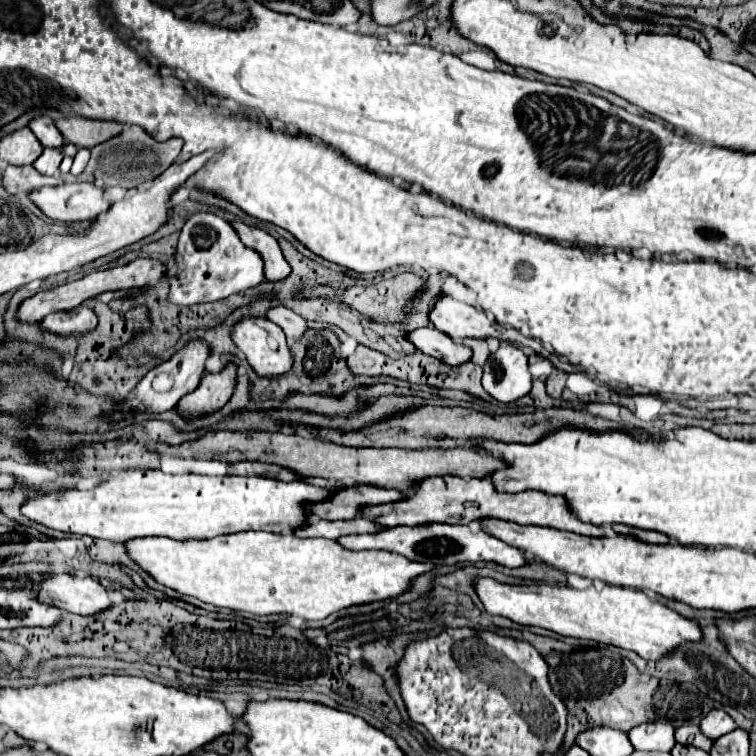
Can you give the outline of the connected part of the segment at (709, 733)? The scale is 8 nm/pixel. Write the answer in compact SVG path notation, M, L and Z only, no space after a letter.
M712 709L712 711L702 719L700 729L702 729L702 733L704 733L706 737L718 739L718 737L734 731L734 729L736 729L736 723L734 723L734 719L732 719L728 713L724 713L724 711L720 711L720 709Z

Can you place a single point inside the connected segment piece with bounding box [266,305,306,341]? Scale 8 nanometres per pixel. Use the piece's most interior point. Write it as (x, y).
(293, 326)

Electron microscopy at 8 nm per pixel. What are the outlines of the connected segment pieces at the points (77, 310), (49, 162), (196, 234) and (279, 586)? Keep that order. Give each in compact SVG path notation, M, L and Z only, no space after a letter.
M74 307L70 311L60 311L60 313L52 313L48 317L42 319L42 329L48 329L52 333L88 333L96 327L98 317L96 313L86 307Z
M44 149L44 153L34 161L34 169L42 175L54 175L62 163L62 151Z
M196 213L184 223L176 245L174 265L166 271L166 279L170 285L168 301L174 305L220 301L266 283L260 255L246 247L232 225L214 213Z
M240 531L212 539L176 541L168 537L136 537L124 541L126 555L152 579L176 589L178 593L198 597L204 603L246 611L252 615L286 613L302 619L326 619L330 613L350 605L384 601L408 589L410 579L432 569L428 563L416 563L390 551L348 551L330 539L300 539L296 535L276 535L266 531Z

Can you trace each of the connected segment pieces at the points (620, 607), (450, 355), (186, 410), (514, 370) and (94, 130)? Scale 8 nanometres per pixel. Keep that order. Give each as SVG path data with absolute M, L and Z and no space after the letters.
M474 577L474 591L480 597L488 615L502 615L520 625L536 625L550 629L558 635L588 639L596 643L608 643L622 649L636 651L644 659L660 659L682 641L698 641L702 637L700 625L674 613L660 601L654 601L644 591L604 585L596 589L594 585L586 589L574 589L572 585L504 585L490 577Z
M422 327L422 329L414 329L406 335L406 339L422 353L432 355L448 365L456 365L456 363L466 363L472 357L472 351L468 347L458 347L452 343L452 339L440 331L436 331L434 327Z
M232 361L226 363L222 371L204 375L200 385L192 393L184 395L182 401L178 401L178 411L184 417L198 417L222 409L224 403L234 393L236 377L238 377L238 365Z
M502 341L498 351L492 353L484 365L482 385L502 403L512 403L526 395L532 389L526 353L518 345Z
M84 117L58 119L56 127L78 149L82 149L82 147L92 149L98 143L104 143L122 131L122 125L118 125L118 123L94 121L94 119L84 119Z

